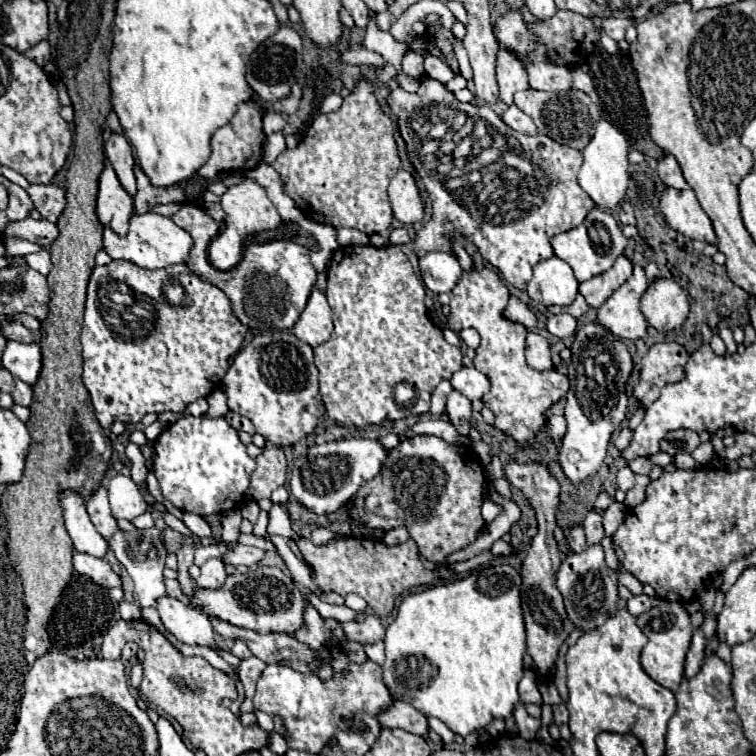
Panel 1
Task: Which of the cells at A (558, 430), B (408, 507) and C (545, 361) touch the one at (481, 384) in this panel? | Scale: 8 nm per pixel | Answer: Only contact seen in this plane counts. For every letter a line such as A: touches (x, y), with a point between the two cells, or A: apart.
A: apart
B: apart
C: apart

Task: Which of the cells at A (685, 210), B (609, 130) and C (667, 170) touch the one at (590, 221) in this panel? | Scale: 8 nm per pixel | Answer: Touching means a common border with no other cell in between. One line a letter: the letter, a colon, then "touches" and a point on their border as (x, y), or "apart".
A: apart
B: touches (603, 208)
C: apart

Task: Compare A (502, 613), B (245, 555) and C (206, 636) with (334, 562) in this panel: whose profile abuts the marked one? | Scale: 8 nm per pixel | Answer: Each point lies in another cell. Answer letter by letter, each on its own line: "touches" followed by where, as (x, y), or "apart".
A: touches (443, 581)
B: apart
C: apart

